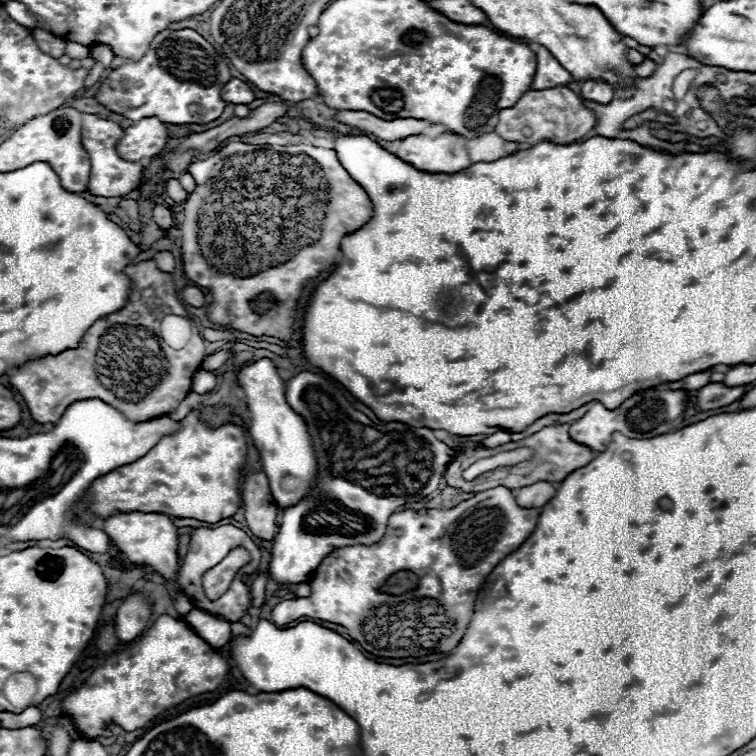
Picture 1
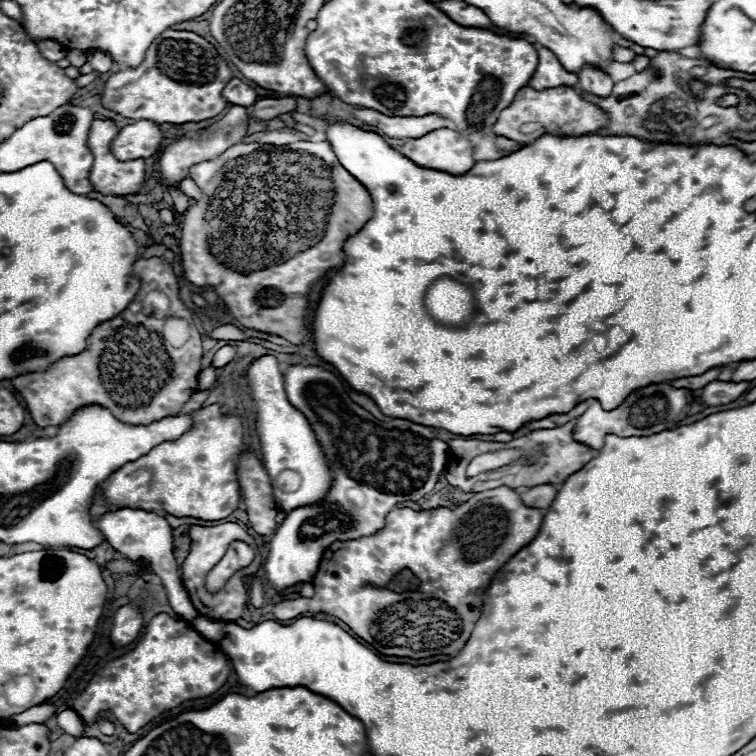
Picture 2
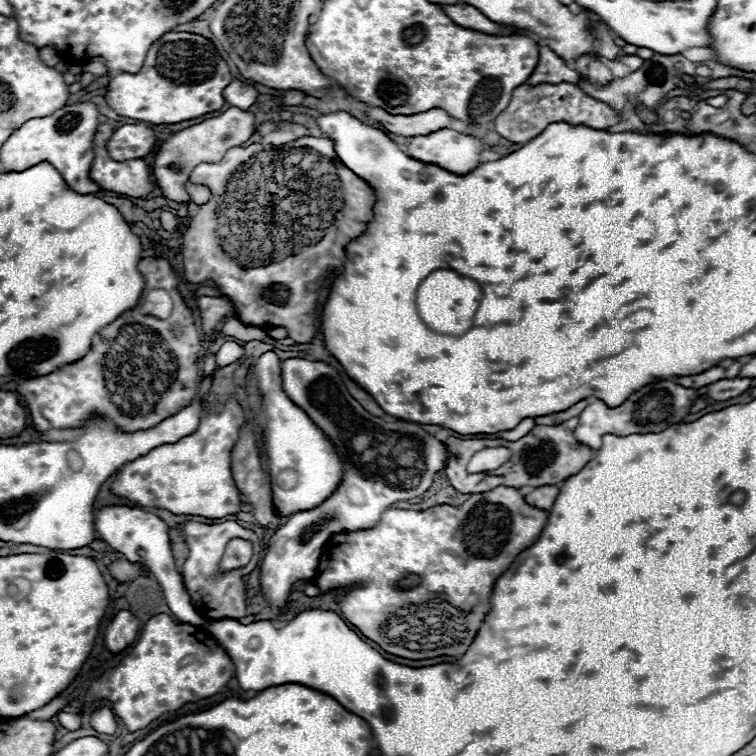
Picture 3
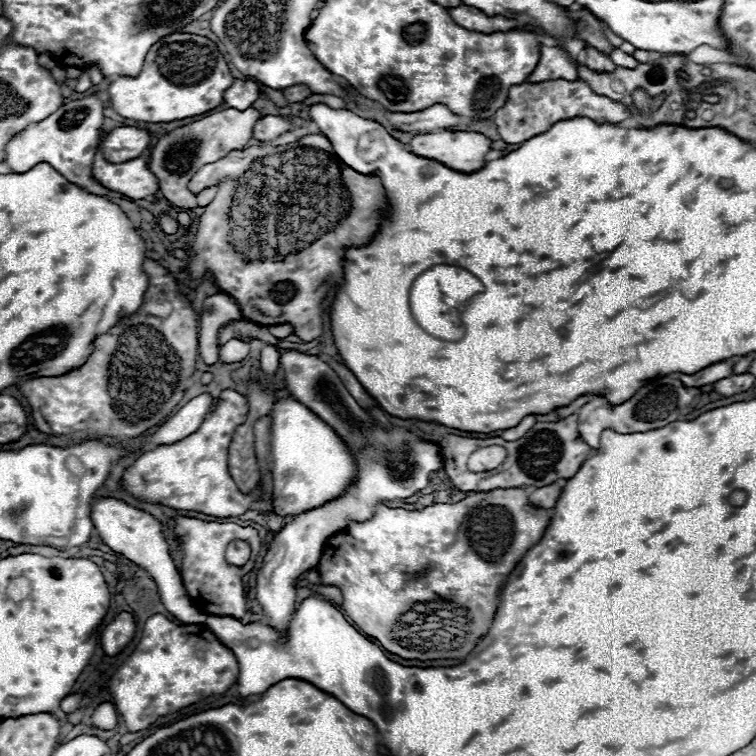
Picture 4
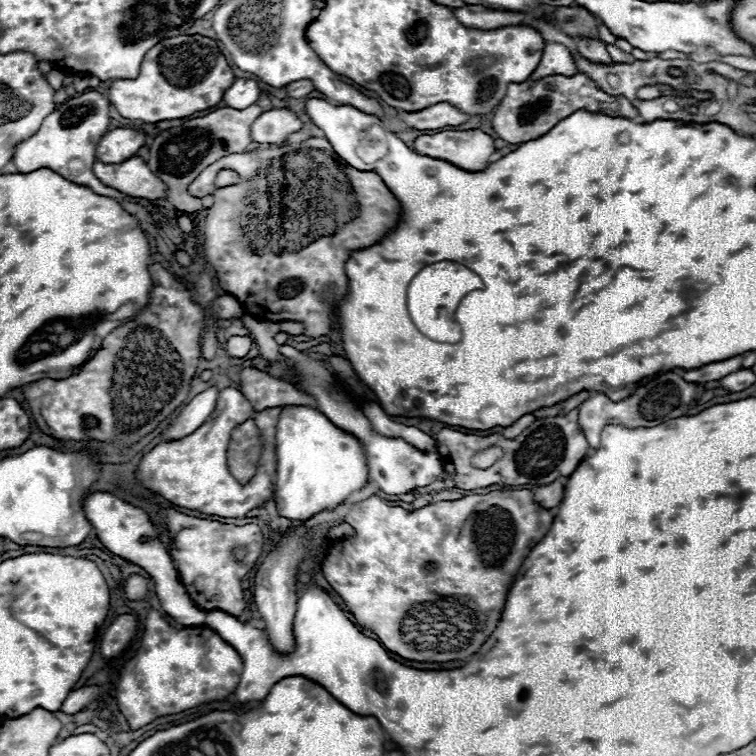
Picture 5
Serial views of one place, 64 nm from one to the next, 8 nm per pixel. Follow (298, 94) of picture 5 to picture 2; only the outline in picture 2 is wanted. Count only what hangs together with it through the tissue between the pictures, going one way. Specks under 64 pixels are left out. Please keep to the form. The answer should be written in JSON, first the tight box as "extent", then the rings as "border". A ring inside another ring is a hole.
{"extent":[252,98,296,122],"border":[[[280,98],[280,100],[260,100],[254,104],[254,110],[252,110],[252,120],[260,120],[260,122],[266,122],[266,120],[274,120],[276,116],[280,114],[286,114],[290,110],[294,110],[296,106],[296,98]]]}

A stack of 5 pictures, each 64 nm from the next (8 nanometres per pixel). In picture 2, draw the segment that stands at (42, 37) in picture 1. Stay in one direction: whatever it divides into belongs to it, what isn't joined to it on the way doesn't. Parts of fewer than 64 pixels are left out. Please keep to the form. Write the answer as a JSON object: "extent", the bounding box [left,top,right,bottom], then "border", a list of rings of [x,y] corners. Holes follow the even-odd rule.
{"extent":[38,40,64,62],"border":[[[38,40],[38,50],[42,52],[44,58],[52,60],[52,62],[58,62],[64,58],[64,46],[58,44],[56,40]]]}

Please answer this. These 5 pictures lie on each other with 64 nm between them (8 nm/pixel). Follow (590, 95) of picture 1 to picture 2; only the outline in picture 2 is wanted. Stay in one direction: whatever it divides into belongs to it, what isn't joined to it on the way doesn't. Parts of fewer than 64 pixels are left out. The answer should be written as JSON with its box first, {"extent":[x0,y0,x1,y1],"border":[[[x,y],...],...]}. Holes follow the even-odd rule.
{"extent":[578,68,614,96],"border":[[[584,68],[582,72],[578,72],[578,78],[580,78],[580,88],[584,92],[592,92],[596,96],[610,96],[612,94],[614,82],[600,68]]]}

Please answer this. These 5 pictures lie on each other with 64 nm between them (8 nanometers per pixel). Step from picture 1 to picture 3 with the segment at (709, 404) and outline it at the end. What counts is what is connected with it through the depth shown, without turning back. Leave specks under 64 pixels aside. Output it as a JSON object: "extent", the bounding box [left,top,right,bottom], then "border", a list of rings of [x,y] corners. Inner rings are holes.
{"extent":[706,378,752,402],"border":[[[732,378],[732,380],[718,380],[708,384],[706,396],[716,402],[726,402],[742,392],[746,392],[752,386],[752,378]]]}

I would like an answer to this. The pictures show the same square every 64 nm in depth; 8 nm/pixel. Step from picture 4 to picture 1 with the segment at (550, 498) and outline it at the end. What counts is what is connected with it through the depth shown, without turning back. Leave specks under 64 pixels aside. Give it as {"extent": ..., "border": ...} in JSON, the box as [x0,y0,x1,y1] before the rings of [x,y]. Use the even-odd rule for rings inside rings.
{"extent":[518,482,556,508],"border":[[[536,482],[518,490],[518,504],[522,508],[540,508],[554,496],[554,492],[556,488],[550,482]]]}

